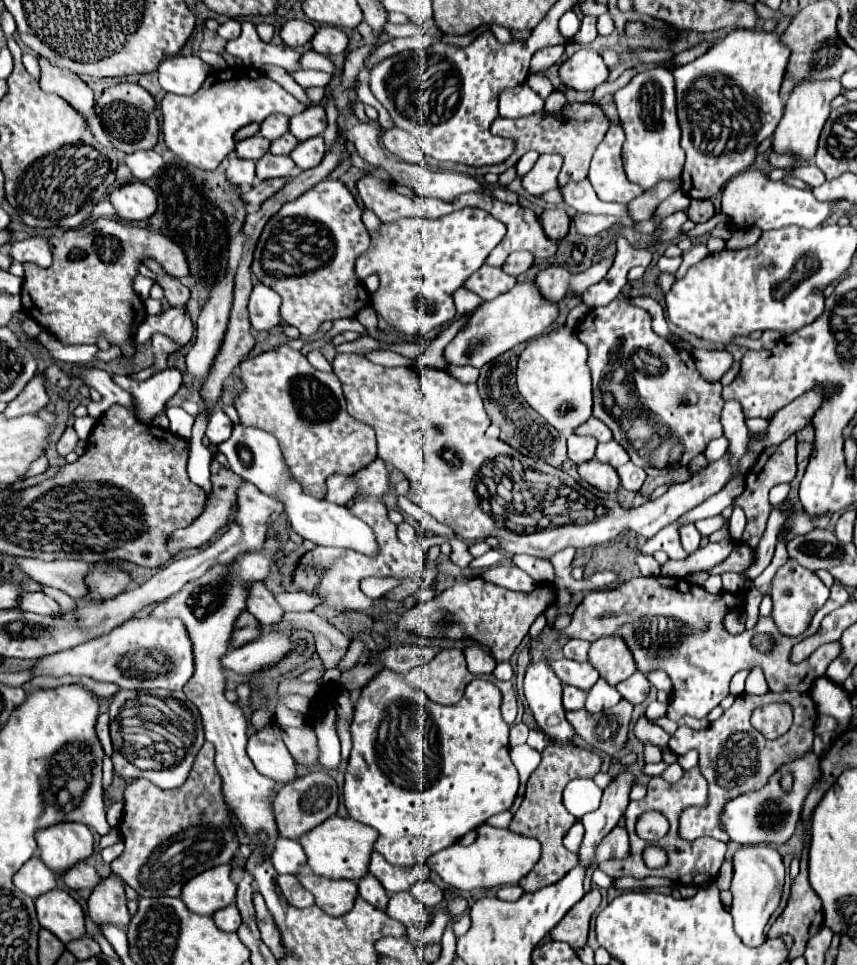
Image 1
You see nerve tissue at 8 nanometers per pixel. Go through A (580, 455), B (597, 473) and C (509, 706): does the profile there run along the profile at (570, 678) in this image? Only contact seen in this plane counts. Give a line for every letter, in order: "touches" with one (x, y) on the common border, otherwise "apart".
A: apart
B: apart
C: apart

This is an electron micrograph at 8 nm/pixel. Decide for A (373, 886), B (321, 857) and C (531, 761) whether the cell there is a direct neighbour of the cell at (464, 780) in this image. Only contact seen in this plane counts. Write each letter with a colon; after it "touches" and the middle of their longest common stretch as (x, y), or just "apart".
A: apart
B: touches (369, 826)
C: touches (517, 774)

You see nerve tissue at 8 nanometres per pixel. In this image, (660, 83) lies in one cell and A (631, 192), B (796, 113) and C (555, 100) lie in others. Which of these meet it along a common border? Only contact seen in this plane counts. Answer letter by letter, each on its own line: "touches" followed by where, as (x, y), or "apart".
A: touches (622, 159)
B: apart
C: apart

